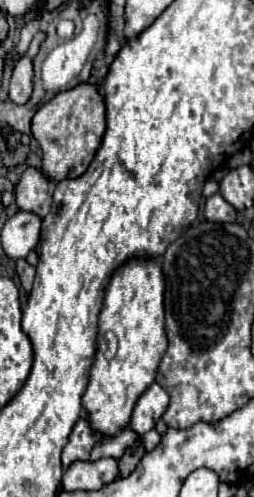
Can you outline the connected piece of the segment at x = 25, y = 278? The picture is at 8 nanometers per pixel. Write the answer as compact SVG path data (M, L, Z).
M19 260L17 262L17 274L21 278L21 286L25 288L25 292L29 292L33 278L35 278L35 268L31 264L27 264L27 260Z

